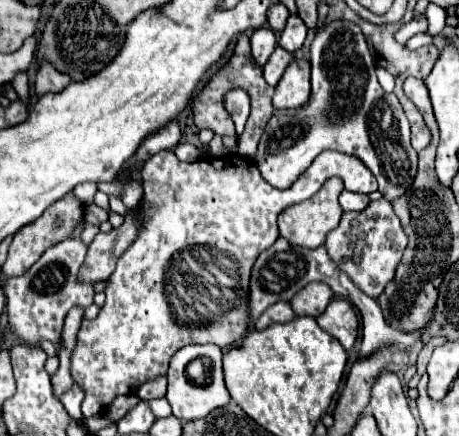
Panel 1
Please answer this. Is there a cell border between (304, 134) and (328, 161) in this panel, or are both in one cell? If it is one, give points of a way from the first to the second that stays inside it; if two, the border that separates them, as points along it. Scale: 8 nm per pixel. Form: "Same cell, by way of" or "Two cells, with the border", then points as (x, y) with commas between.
Two cells, with the border (294, 182), (322, 152), (328, 150), (355, 156), (367, 168)

